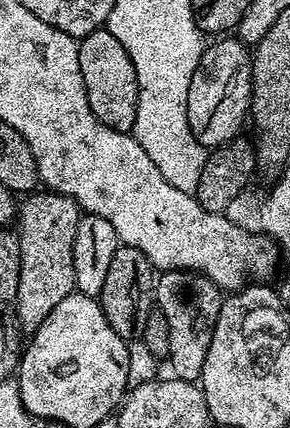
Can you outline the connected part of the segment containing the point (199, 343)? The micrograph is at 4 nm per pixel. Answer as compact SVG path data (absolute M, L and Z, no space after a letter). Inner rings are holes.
M167 270L157 275L154 283L154 300L169 327L171 345L168 364L173 377L185 382L197 383L204 372L204 360L208 356L208 344L212 344L212 332L216 328L216 316L220 316L223 291L217 284L195 270Z

